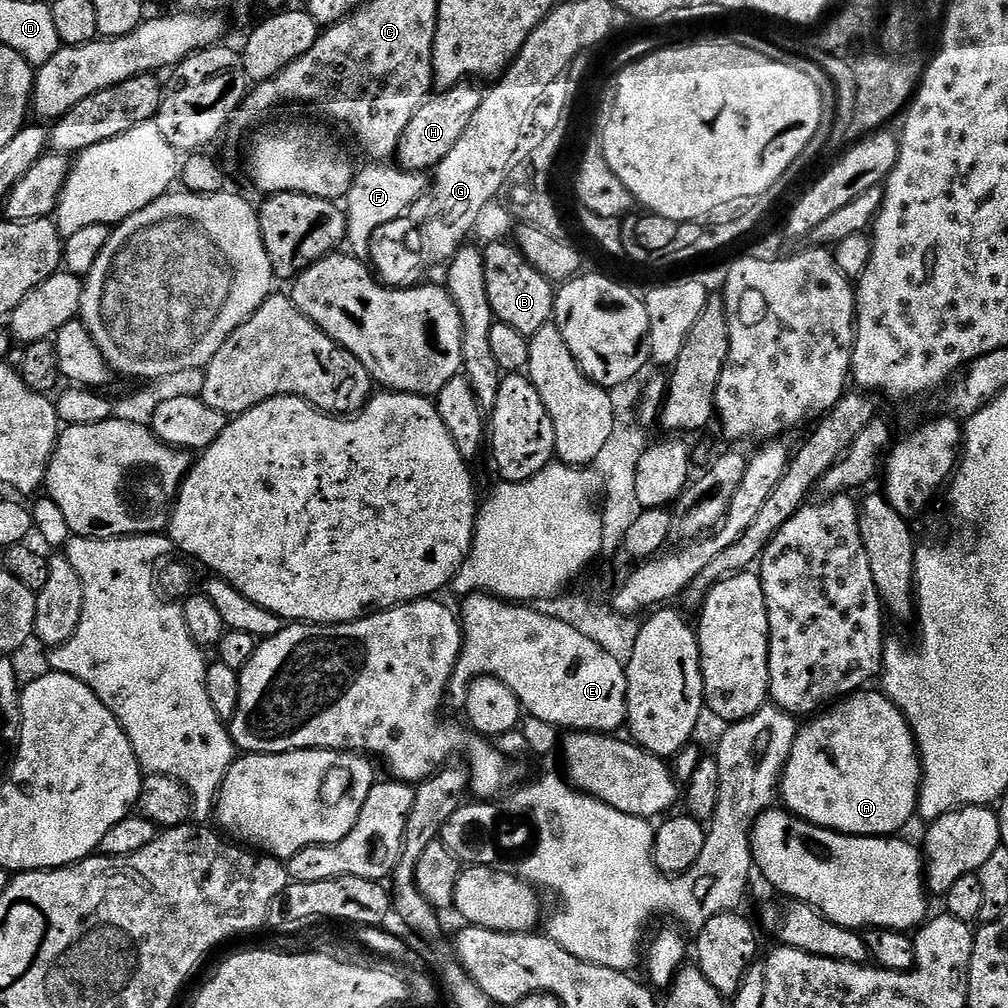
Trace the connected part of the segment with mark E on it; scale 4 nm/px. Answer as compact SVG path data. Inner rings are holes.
M473 594L463 601L464 616L462 612L462 643L460 646L460 660L456 663L456 671L452 674L452 681L448 683L448 696L450 704L453 704L457 710L463 709L464 700L468 697L468 688L477 676L495 676L497 680L501 680L506 686L510 686L510 690L514 690L514 694L520 700L521 709L527 715L534 718L542 718L542 722L550 722L561 730L575 730L577 732L603 732L605 734L619 733L619 728L625 727L628 719L628 673L626 668L621 665L613 655L608 654L606 650L600 648L597 642L591 641L584 634L580 634L578 630L568 626L565 622L560 622L558 618L548 617L544 613L537 611L535 607L525 606L520 602L509 602L487 594Z

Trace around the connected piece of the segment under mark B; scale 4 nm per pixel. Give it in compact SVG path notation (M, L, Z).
M508 243L489 244L483 249L486 294L493 317L499 323L513 327L524 337L530 338L553 319L556 306L554 284L538 270L534 270L534 266L530 266L515 243Z

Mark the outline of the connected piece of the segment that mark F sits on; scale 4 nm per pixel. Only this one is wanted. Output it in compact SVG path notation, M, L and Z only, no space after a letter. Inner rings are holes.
M370 164L370 167L361 171L359 169L353 175L351 188L344 197L344 206L347 218L346 242L357 259L367 259L374 233L382 226L399 220L416 199L425 193L424 178L421 173L409 173L386 164Z

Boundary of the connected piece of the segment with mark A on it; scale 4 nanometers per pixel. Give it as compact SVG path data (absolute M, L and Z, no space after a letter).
M861 690L845 696L839 702L833 703L827 710L821 711L815 718L809 719L808 724L796 733L796 741L793 742L792 752L789 754L788 765L784 767L784 774L780 777L779 795L782 804L787 811L794 816L800 816L811 824L817 824L819 828L828 828L831 832L841 832L843 836L886 836L895 837L908 823L912 816L917 815L920 803L920 753L916 750L916 740L912 736L912 727L909 726L907 718L898 710L898 706L883 691L868 692L872 690Z

